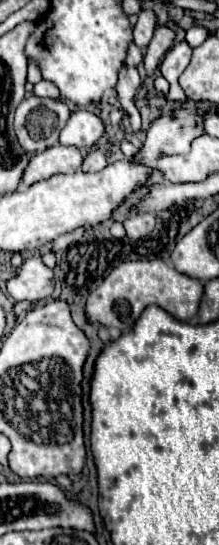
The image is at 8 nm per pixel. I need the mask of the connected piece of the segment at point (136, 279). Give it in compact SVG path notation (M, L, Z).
M161 258L155 260L139 260L139 262L121 262L111 274L93 290L87 298L85 314L91 324L117 328L119 332L129 332L133 324L139 320L141 312L155 304L169 312L173 318L187 322L197 316L199 300L203 294L203 284L195 278L187 278L179 274L175 268L165 264Z

